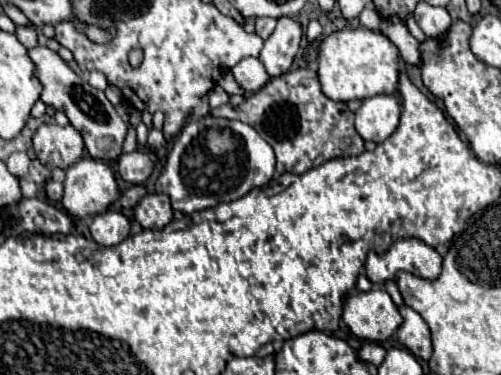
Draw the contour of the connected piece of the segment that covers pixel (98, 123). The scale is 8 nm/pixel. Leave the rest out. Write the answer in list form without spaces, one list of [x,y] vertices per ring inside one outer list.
[[[35,46],[33,50],[29,50],[29,56],[37,66],[37,76],[41,78],[41,84],[45,86],[45,90],[41,92],[41,100],[45,104],[51,104],[55,110],[65,112],[71,126],[75,126],[75,130],[81,132],[85,140],[85,148],[91,154],[91,158],[103,162],[117,160],[121,154],[121,144],[125,140],[127,124],[117,114],[115,106],[107,100],[107,96],[101,90],[93,88],[89,82],[85,82],[81,76],[77,76],[67,66],[67,62],[61,60],[59,54],[49,50],[47,46]]]

